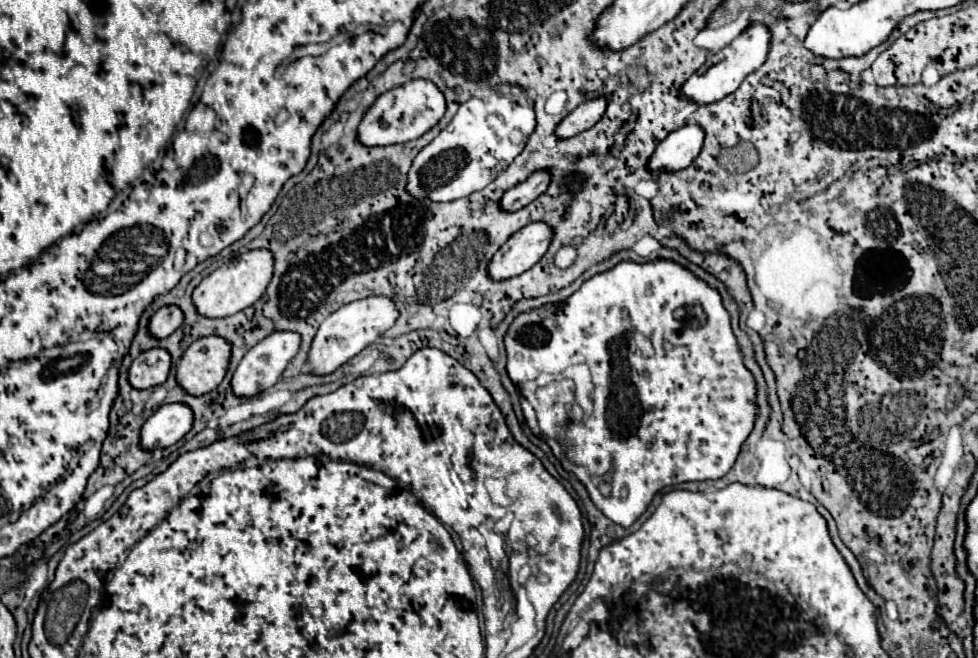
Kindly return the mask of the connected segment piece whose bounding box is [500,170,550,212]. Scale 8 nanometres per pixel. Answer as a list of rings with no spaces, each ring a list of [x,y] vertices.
[[[546,170],[534,172],[528,180],[520,182],[518,186],[504,192],[504,196],[500,200],[502,210],[514,212],[514,210],[520,210],[522,206],[528,206],[532,200],[536,200],[548,188],[548,184],[550,184],[550,174]]]

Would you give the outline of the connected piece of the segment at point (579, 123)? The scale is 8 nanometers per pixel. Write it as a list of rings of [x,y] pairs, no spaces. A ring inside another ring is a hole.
[[[596,98],[596,100],[590,100],[590,102],[580,104],[576,110],[572,110],[572,112],[556,126],[554,136],[556,136],[558,140],[562,140],[562,138],[572,138],[574,134],[580,134],[580,132],[592,128],[592,126],[602,118],[604,108],[606,108],[606,100],[604,100],[604,98]]]

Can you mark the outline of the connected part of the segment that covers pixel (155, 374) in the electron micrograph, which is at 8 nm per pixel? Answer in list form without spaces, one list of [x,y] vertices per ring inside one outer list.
[[[162,348],[142,352],[128,370],[128,382],[136,390],[148,390],[166,382],[170,372],[170,354]]]

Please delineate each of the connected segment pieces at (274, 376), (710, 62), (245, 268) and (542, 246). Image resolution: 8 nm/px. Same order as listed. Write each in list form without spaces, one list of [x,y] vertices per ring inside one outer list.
[[[272,332],[270,336],[266,336],[252,350],[248,350],[244,354],[244,358],[240,360],[236,372],[234,372],[232,380],[230,380],[234,396],[252,398],[252,396],[264,392],[264,390],[272,388],[280,380],[280,376],[282,376],[284,368],[288,366],[288,362],[296,356],[298,348],[300,348],[300,336],[294,334],[294,332]]]
[[[754,24],[754,26],[748,26],[732,44],[728,44],[726,48],[722,48],[718,54],[710,56],[702,68],[698,68],[684,84],[682,84],[682,90],[680,94],[690,100],[690,102],[696,102],[696,104],[710,104],[710,102],[718,102],[722,100],[724,96],[732,94],[740,84],[742,80],[754,72],[756,68],[760,68],[766,60],[766,54],[768,54],[768,42],[770,42],[770,30],[762,24]]]
[[[250,250],[238,258],[222,264],[210,276],[206,276],[192,292],[192,302],[204,318],[226,318],[248,306],[252,306],[272,280],[272,254],[268,250]]]
[[[532,222],[512,234],[508,242],[494,254],[488,266],[488,274],[494,280],[514,278],[530,270],[548,250],[552,230],[544,222]]]

